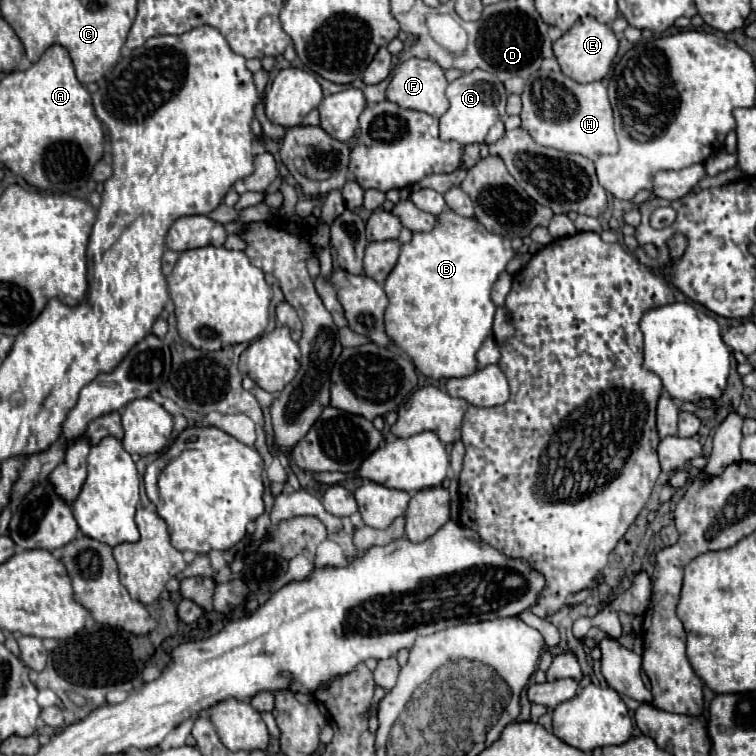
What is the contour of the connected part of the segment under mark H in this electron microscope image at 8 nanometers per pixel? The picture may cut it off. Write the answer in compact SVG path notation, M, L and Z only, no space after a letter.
M537 72L527 78L521 100L521 128L525 128L537 144L567 154L581 154L589 160L619 152L613 110L603 82L579 84L563 72Z

